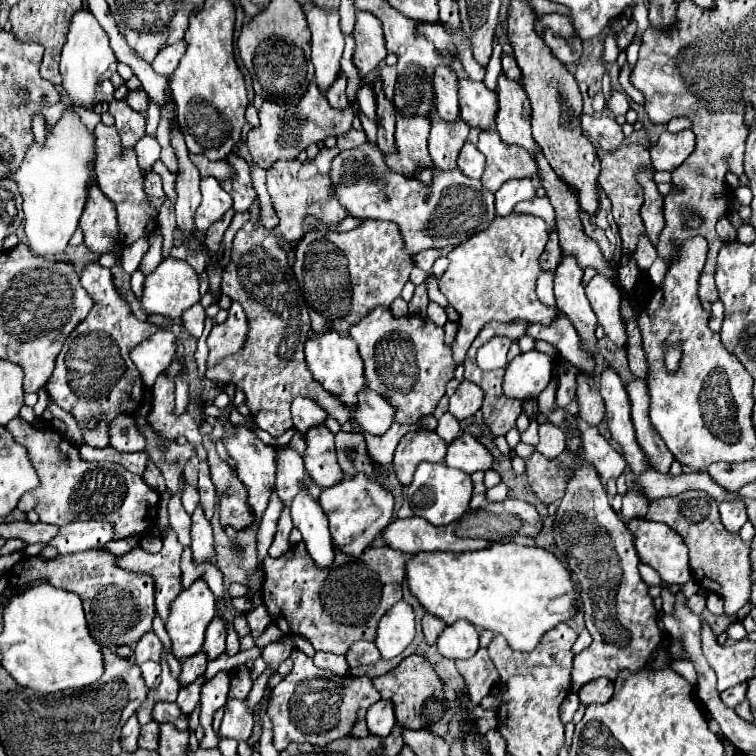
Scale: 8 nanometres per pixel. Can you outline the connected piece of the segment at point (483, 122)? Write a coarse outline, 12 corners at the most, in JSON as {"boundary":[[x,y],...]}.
{"boundary":[[458,79],[460,117],[472,129],[494,129],[498,97]]}

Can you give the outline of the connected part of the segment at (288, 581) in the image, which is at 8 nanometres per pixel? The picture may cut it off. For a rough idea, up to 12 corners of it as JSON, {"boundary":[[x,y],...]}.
{"boundary":[[404,553],[262,559],[284,635],[346,655],[402,599]]}

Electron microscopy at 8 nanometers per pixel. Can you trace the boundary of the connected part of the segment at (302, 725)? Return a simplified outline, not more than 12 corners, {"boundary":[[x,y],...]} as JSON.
{"boundary":[[302,651],[274,687],[274,747],[328,745],[380,701]]}

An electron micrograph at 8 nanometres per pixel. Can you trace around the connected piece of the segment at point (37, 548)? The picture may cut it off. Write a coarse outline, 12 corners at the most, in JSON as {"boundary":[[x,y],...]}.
{"boundary":[[68,523],[48,543],[26,547],[40,555],[48,545],[62,555],[100,549],[112,539],[112,525]]}

